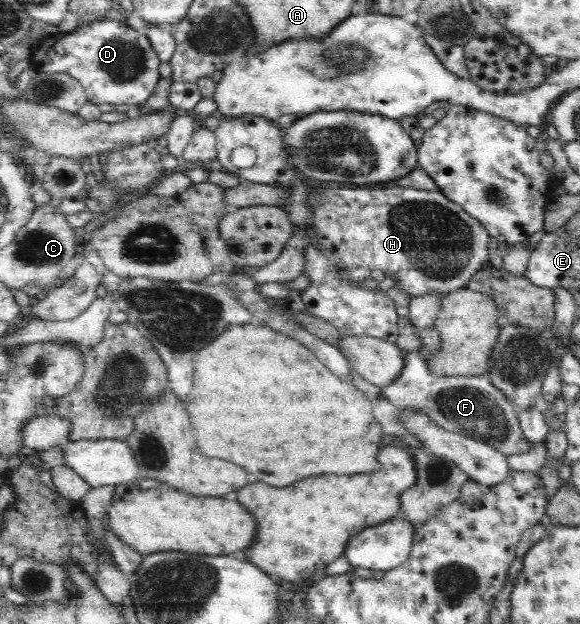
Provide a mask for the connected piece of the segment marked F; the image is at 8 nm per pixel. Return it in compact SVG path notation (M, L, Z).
M407 351L405 366L388 385L382 386L381 392L395 406L411 407L423 411L437 426L463 436L486 442L497 451L509 456L513 453L524 453L535 442L528 442L520 427L518 410L515 404L493 386L487 374L463 376L437 376L419 351Z

